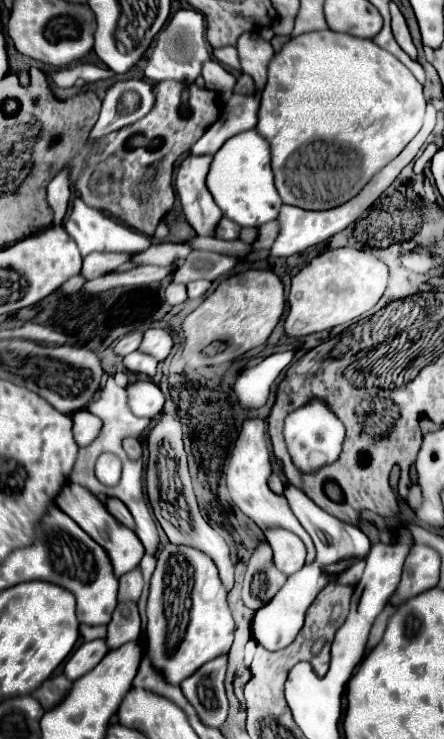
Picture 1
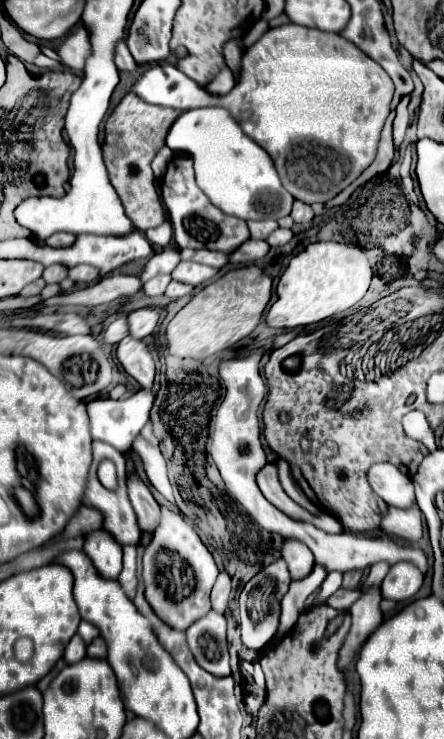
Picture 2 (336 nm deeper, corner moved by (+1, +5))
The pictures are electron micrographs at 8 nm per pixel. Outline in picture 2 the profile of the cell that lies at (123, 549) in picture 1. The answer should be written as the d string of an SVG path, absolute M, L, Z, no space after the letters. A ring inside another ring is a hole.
M99 529L99 531L87 533L83 549L91 557L91 561L97 567L101 577L105 577L105 579L119 577L123 547L119 543L115 543L115 537L111 537L109 531Z

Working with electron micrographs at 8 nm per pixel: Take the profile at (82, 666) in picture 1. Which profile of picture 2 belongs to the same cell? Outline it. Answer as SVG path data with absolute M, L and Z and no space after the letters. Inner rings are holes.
M73 635L73 639L65 647L63 657L65 657L67 663L77 663L77 661L81 661L85 657L85 649L87 649L87 645L83 643L83 639L79 635Z

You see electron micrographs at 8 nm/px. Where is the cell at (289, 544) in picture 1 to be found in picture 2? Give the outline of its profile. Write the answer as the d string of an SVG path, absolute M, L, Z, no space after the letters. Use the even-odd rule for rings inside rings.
M285 539L283 541L281 557L287 563L291 579L303 579L305 575L309 575L313 563L315 563L309 547L301 541L295 541L295 539Z

